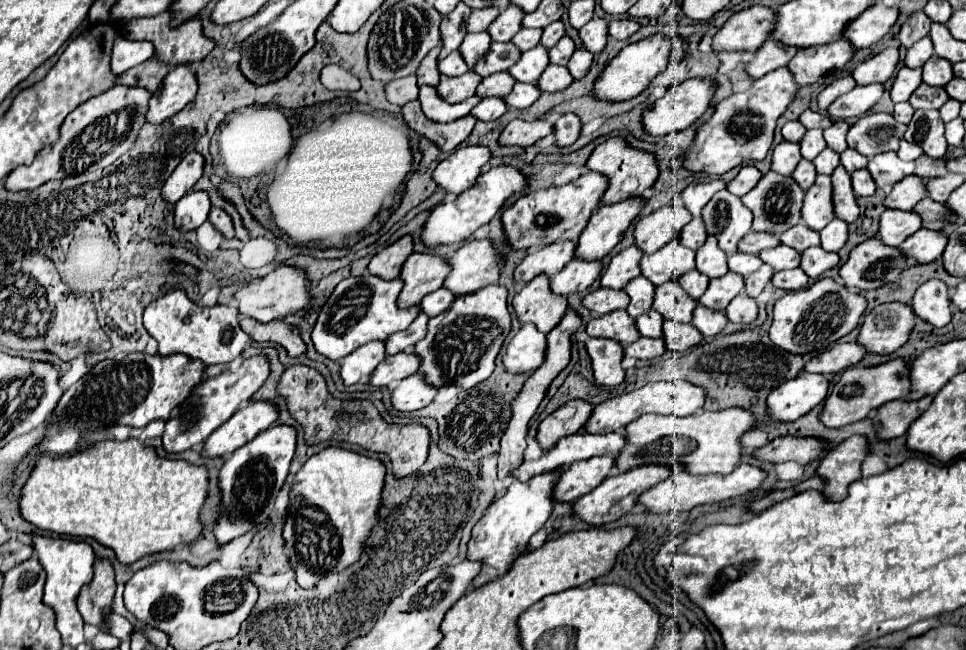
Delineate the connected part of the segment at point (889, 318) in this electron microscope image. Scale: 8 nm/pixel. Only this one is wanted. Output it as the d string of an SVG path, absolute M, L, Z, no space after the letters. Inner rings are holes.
M882 303L866 315L858 343L864 345L870 353L892 353L908 341L914 321L916 313L908 303Z

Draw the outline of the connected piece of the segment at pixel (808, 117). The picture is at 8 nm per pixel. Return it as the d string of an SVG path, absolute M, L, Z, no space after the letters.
M808 109L808 111L804 111L804 113L800 115L800 123L802 123L806 129L816 129L816 127L828 129L828 127L832 125L832 119L830 119L828 115L824 115L824 113L816 113L816 111Z

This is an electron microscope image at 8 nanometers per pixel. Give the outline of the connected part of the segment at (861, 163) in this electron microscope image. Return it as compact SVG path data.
M846 149L846 151L840 155L840 163L846 167L848 173L854 173L854 171L858 171L858 169L864 169L864 167L868 165L868 159L866 159L862 153L858 153L856 149Z

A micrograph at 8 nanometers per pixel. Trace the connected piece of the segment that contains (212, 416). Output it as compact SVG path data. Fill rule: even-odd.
M256 355L250 359L244 359L242 367L238 371L222 371L220 375L202 379L190 393L190 397L176 407L176 413L166 421L166 429L162 435L164 449L168 453L180 453L186 451L202 441L220 427L224 421L228 421L242 403L246 403L268 379L270 375L270 363L266 355Z

